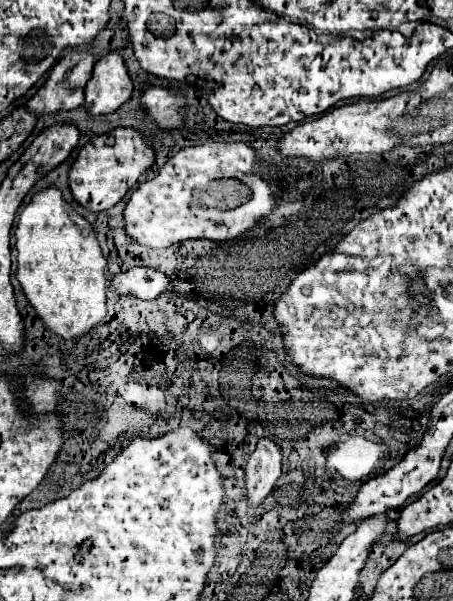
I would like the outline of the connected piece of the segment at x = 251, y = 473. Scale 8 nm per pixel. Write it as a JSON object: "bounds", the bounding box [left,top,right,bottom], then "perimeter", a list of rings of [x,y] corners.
{"bounds":[244,439,280,507],"perimeter":[[[260,439],[256,451],[250,455],[244,479],[246,479],[246,499],[250,507],[258,507],[266,495],[272,493],[276,479],[280,477],[280,447],[270,439]]]}

